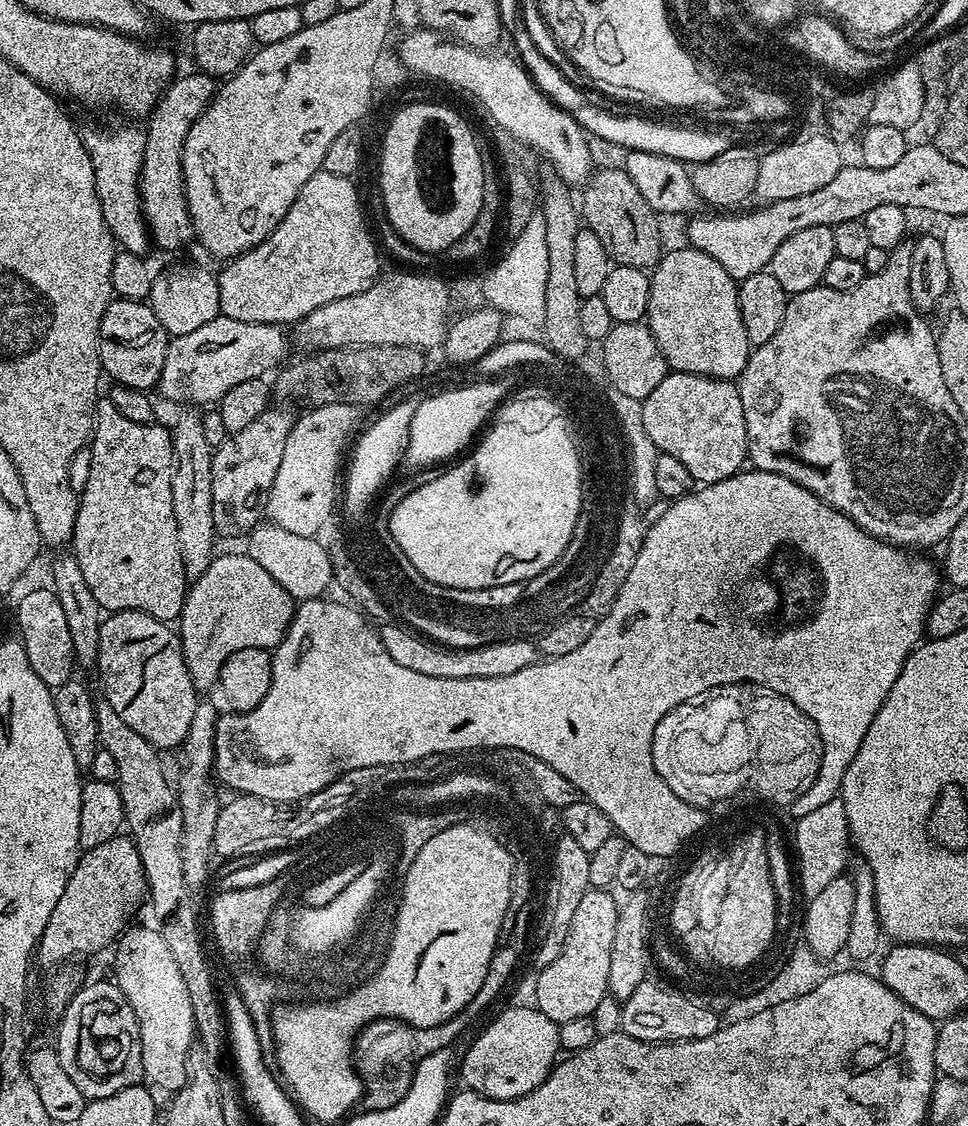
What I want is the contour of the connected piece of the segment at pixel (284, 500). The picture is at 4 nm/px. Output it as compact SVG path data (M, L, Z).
M327 404L317 408L309 407L304 417L297 419L290 430L290 438L286 438L286 450L282 450L282 462L278 465L278 474L274 474L274 486L268 495L266 516L271 523L282 530L290 530L290 534L316 536L329 523L332 507L338 502L338 482L336 475L341 475L342 461L346 449L353 439L352 431L360 420L361 409L354 404Z

